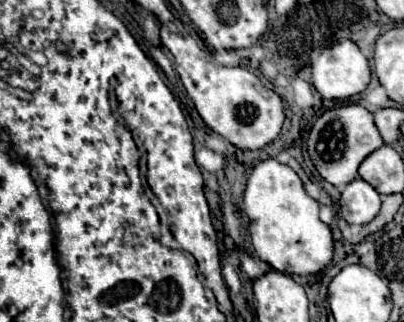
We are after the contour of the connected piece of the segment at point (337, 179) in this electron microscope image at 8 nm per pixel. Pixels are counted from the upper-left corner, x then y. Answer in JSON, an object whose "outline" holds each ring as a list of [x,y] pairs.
{"outline":[[[343,105],[331,111],[325,111],[313,125],[307,141],[309,157],[321,177],[335,187],[347,185],[357,177],[357,169],[361,161],[371,155],[375,149],[383,145],[383,139],[373,123],[373,113],[367,111],[363,105]]]}

